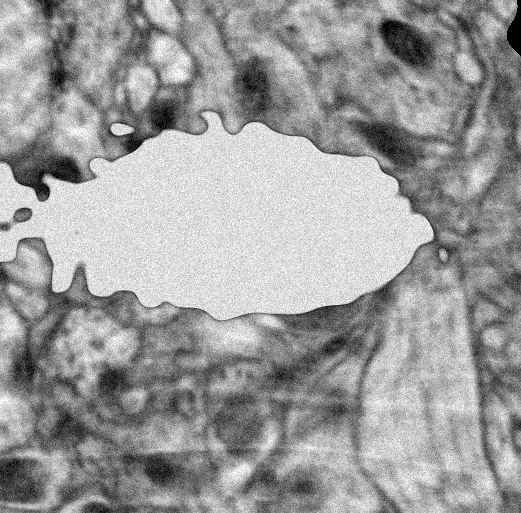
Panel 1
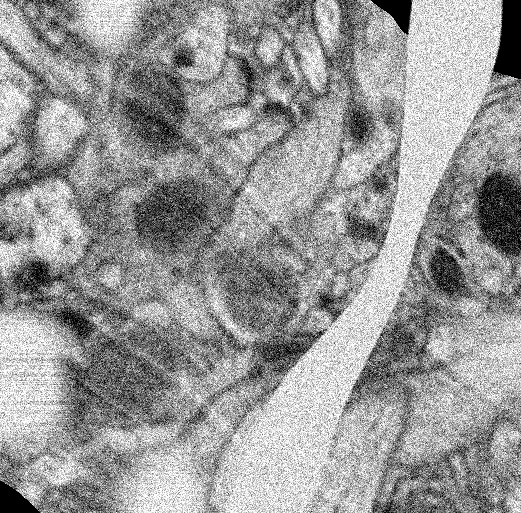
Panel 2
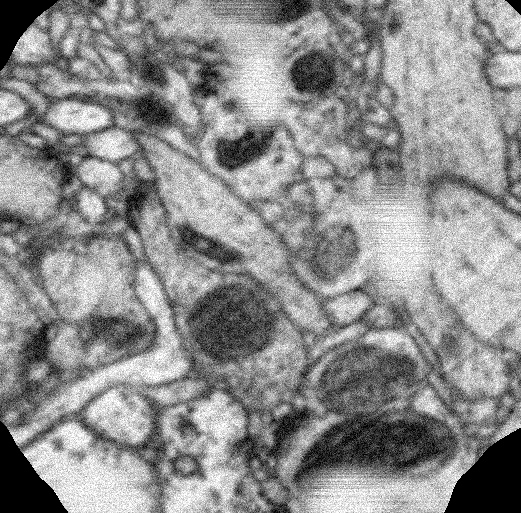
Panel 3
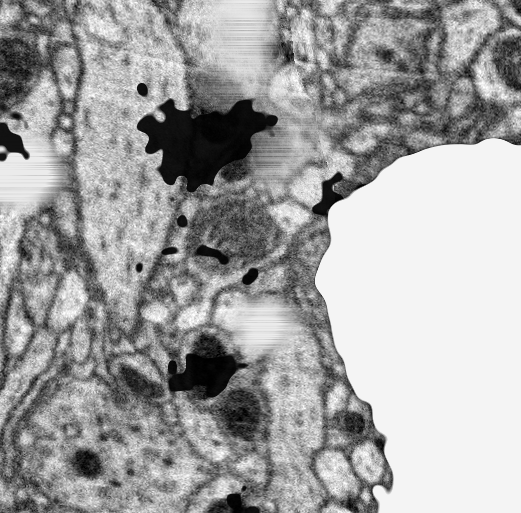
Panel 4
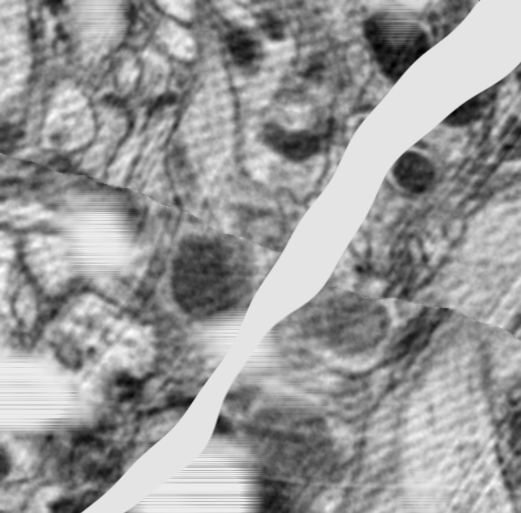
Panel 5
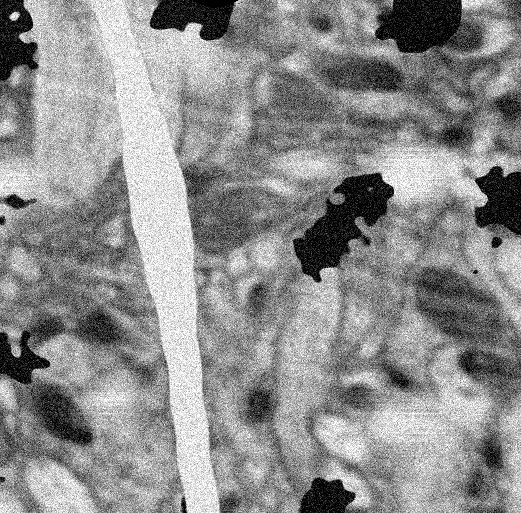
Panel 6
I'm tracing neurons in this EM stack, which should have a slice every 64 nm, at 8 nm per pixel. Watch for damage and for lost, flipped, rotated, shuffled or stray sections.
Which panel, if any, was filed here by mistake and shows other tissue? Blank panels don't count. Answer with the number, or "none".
none

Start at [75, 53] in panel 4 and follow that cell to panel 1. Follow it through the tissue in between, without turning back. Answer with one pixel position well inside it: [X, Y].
[499, 445]

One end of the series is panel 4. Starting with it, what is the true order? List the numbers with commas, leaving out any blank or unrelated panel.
4, 1, 6, 2, 5, 3

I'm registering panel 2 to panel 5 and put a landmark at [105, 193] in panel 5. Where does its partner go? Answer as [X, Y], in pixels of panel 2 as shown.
[159, 101]

